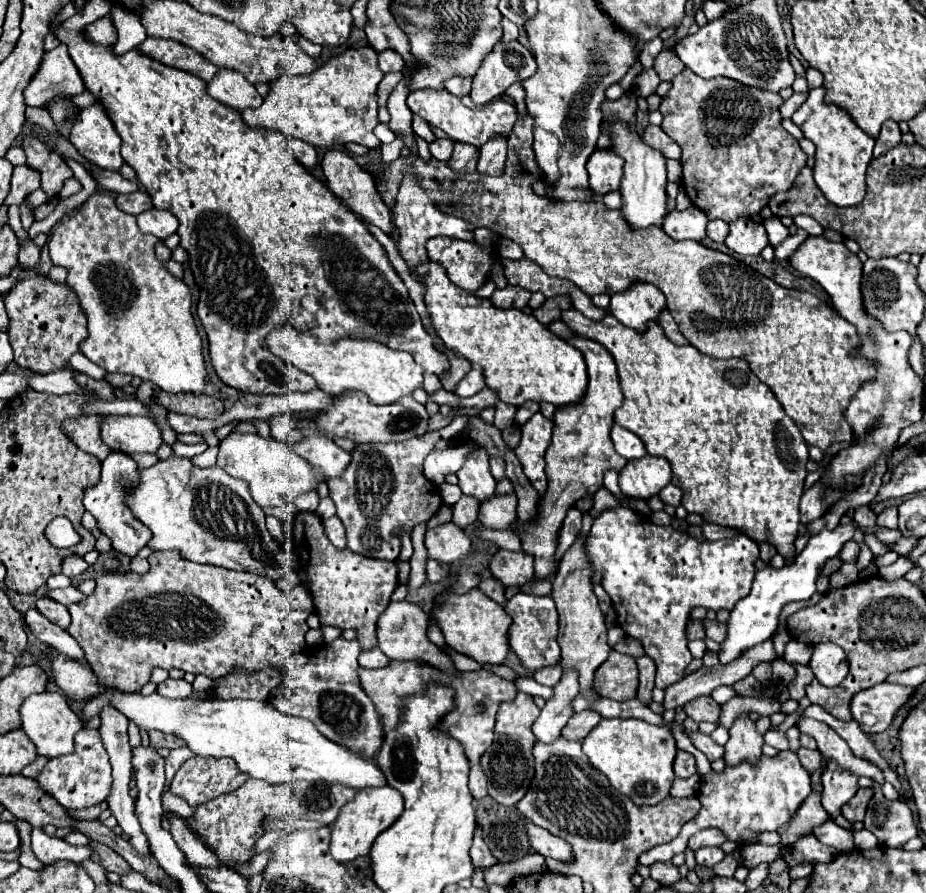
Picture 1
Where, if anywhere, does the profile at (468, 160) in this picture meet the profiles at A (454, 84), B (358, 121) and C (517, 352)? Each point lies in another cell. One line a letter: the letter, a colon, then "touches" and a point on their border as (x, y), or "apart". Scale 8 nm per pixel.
A: apart
B: apart
C: apart

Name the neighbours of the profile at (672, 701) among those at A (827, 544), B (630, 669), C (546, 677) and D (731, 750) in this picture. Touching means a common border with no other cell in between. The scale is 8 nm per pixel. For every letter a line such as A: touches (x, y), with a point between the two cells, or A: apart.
A: touches (744, 652)
B: apart
C: apart
D: apart

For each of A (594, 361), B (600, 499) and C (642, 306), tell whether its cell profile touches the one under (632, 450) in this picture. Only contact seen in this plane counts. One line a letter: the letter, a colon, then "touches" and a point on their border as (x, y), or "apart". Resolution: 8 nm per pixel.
A: touches (614, 446)
B: apart
C: apart

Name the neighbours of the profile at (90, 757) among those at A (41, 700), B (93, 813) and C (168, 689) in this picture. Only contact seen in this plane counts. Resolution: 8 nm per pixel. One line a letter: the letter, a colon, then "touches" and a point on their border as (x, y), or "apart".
A: touches (73, 744)
B: touches (86, 807)
C: apart

